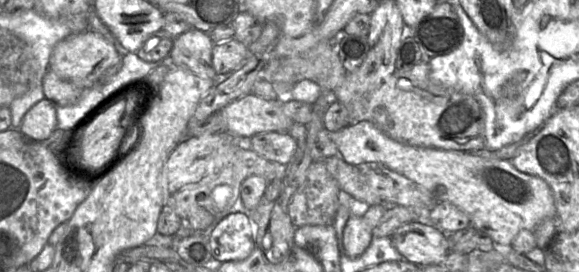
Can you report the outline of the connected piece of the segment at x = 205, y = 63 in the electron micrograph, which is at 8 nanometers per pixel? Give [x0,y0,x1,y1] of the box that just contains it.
[168,28,217,80]

